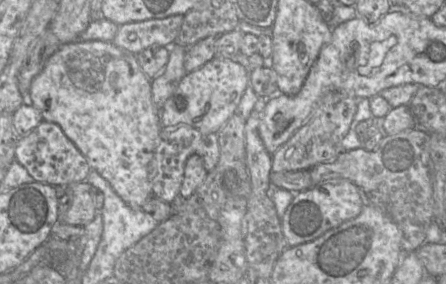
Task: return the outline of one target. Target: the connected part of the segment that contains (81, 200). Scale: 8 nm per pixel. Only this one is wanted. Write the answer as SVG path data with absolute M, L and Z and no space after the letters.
M86 181L71 183L64 188L71 196L72 203L63 223L76 226L90 223L97 214L92 193L99 190Z

